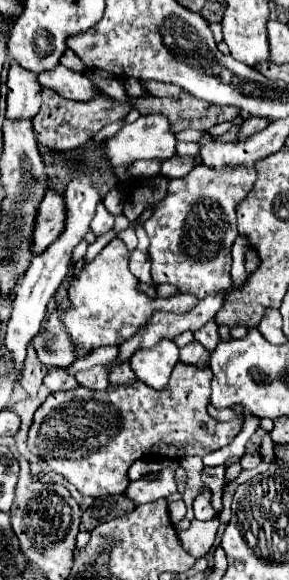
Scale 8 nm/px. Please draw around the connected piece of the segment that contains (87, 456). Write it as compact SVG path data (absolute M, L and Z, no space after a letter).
M177 363L171 375L171 381L165 389L157 391L147 387L143 381L135 379L131 387L107 387L103 391L91 391L85 387L77 387L73 391L51 393L47 401L37 409L33 425L29 429L29 449L33 455L43 459L55 473L63 475L71 485L77 487L81 495L105 497L125 493L129 479L129 467L141 457L167 457L181 459L187 455L205 457L207 453L229 445L243 423L243 407L235 407L237 417L229 423L211 423L211 415L207 413L211 395L211 371L197 369L183 363Z

